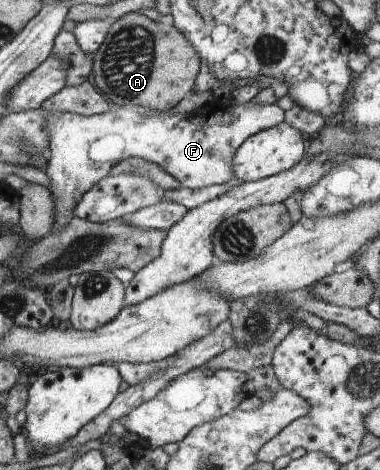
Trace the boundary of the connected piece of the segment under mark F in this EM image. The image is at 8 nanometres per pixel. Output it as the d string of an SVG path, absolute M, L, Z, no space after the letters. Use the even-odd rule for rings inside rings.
M219 98L188 115L170 113L143 117L134 107L123 106L112 106L103 114L93 116L46 113L50 157L44 170L55 203L54 227L50 234L68 225L79 199L108 176L111 167L128 157L140 157L159 165L179 181L182 188L197 190L220 185L235 176L235 153L248 137L284 122L284 111L275 103L259 105L250 101L232 106L230 101Z

